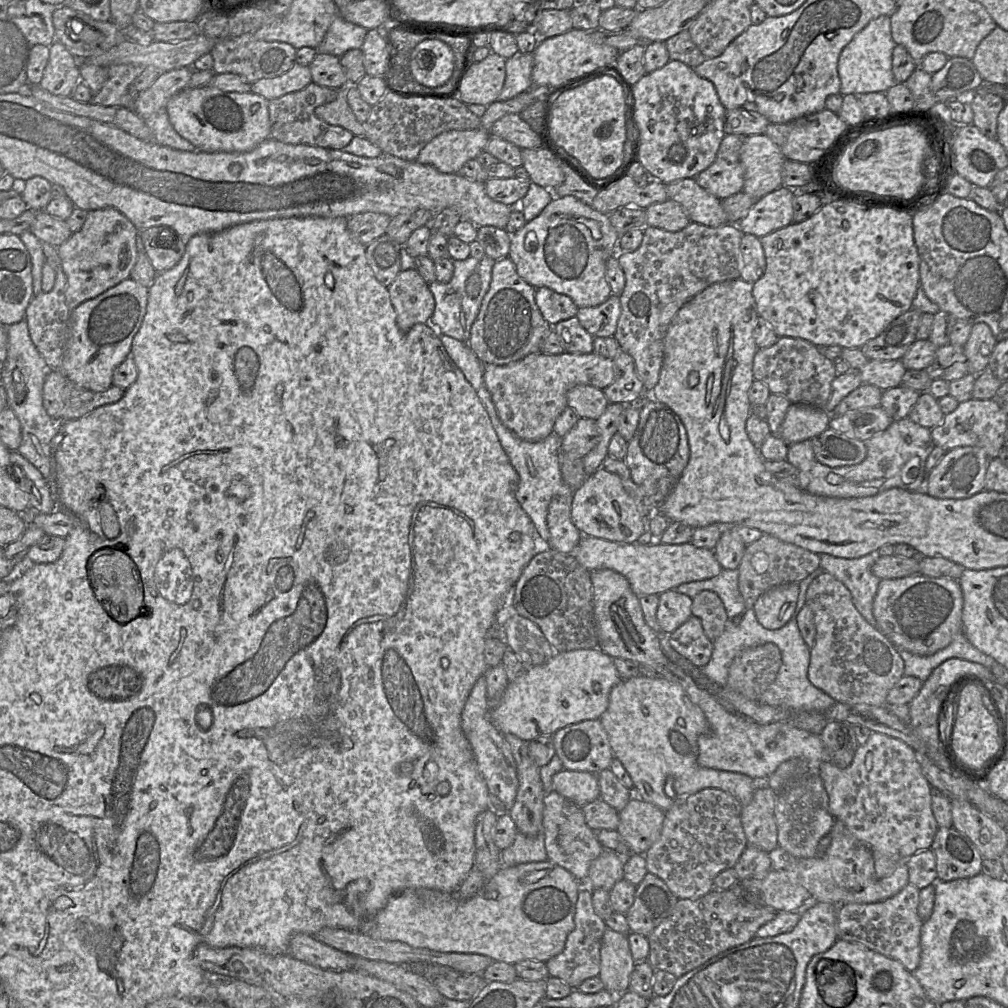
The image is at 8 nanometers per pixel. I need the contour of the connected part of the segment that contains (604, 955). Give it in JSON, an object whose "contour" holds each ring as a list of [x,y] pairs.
{"contour":[[[606,929],[600,950],[600,973],[604,990],[618,996],[628,991],[636,962],[626,935]]]}

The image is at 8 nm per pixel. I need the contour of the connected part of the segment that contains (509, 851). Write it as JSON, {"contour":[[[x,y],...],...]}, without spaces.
{"contour":[[[543,830],[534,837],[529,837],[518,831],[514,842],[508,848],[501,851],[502,867],[512,867],[532,862],[545,862],[547,860]]]}

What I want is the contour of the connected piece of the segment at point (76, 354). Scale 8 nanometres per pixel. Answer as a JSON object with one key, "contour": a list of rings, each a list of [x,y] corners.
{"contour":[[[128,278],[71,311],[60,370],[77,386],[103,392],[112,386],[115,369],[131,353],[132,340],[146,313],[149,287]]]}

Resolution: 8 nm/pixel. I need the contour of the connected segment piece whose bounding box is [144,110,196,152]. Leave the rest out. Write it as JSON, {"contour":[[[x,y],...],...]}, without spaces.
{"contour":[[[159,110],[144,119],[145,124],[152,132],[156,143],[175,150],[194,152],[196,147],[182,138],[173,128],[165,110]]]}

